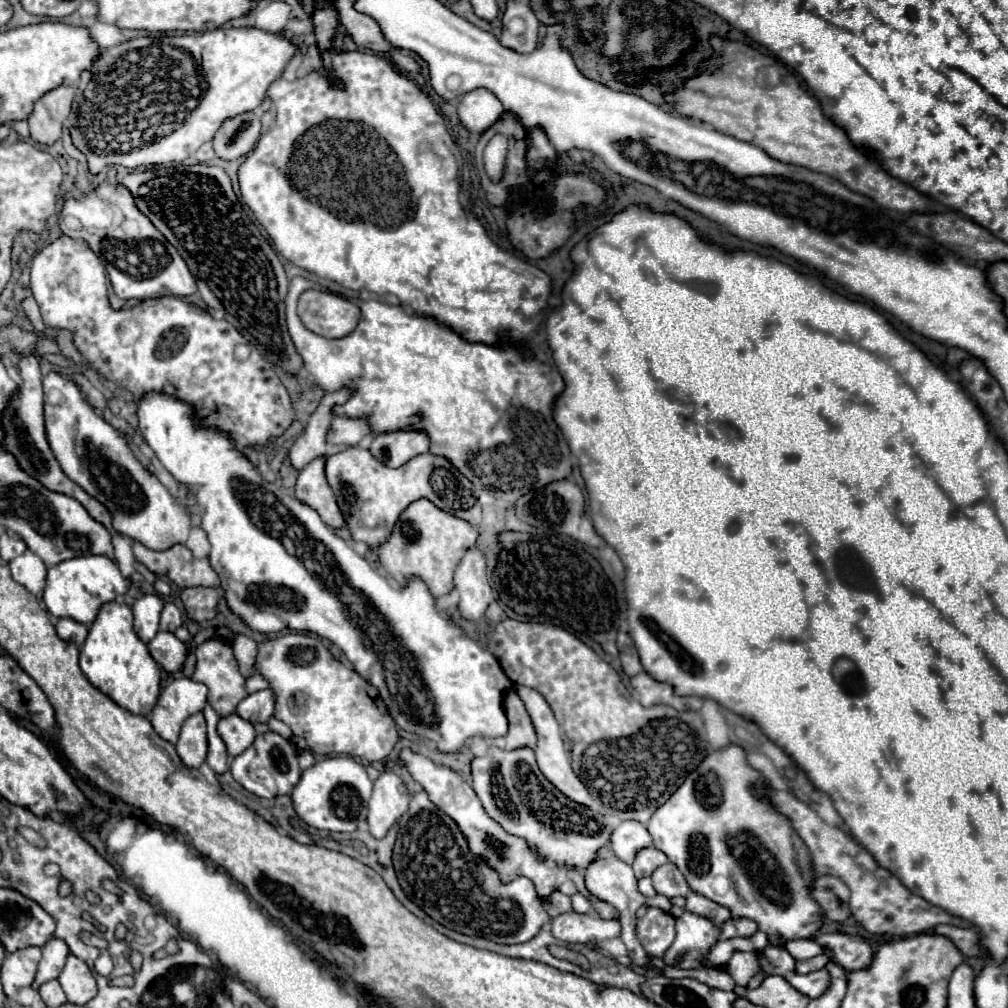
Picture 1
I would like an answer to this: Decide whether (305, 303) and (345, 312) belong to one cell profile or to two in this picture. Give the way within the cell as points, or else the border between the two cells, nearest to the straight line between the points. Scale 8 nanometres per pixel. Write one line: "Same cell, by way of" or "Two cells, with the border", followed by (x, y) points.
Same cell, by way of (324, 300)

